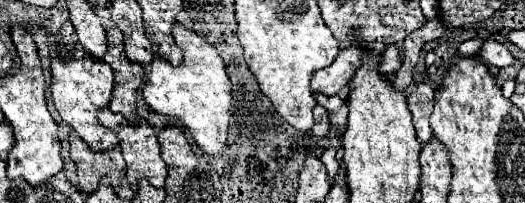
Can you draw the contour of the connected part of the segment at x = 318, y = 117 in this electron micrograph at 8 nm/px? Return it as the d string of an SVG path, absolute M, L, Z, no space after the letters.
M321 106L313 108L313 116L315 116L315 124L311 128L311 132L315 136L327 136L329 134L329 118L327 118L327 110Z

